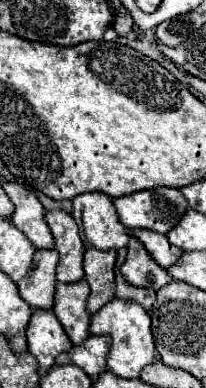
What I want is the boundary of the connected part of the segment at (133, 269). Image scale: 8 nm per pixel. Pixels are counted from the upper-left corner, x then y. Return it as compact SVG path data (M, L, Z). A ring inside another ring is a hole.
M130 238L128 256L126 262L122 264L122 274L132 286L140 286L148 290L160 290L172 280L168 272L150 258L144 244L140 244L136 238Z

